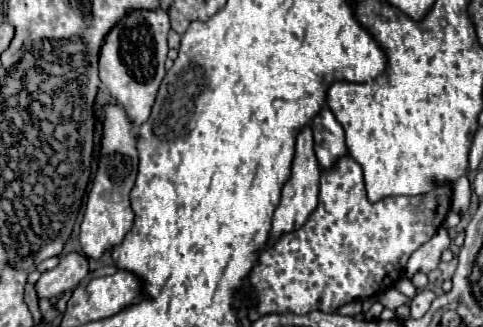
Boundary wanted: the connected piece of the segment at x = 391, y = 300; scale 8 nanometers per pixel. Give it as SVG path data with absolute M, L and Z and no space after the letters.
M389 288L389 290L385 290L383 294L379 294L379 302L381 302L385 308L397 308L397 306L401 306L401 304L411 304L411 298L405 296L405 294L401 294L401 292L397 292L395 288Z

